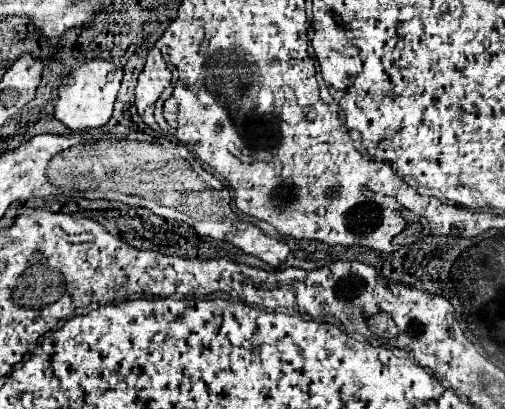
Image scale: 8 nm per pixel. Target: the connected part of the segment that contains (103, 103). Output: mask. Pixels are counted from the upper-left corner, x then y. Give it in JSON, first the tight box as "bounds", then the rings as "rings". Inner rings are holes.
{"bounds":[54,60,124,130],"rings":[[[88,60],[80,68],[72,70],[58,88],[58,102],[54,116],[66,124],[70,130],[86,130],[86,128],[100,128],[104,126],[114,110],[116,94],[120,90],[124,76],[124,68],[116,66],[108,60]]]}

